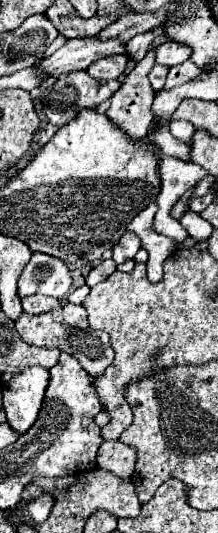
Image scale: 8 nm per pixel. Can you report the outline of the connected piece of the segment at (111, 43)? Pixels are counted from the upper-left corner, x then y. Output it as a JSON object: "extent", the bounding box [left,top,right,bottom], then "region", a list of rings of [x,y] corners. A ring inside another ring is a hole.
{"extent":[37,37,125,79],"region":[[[95,37],[69,39],[57,53],[41,59],[37,69],[41,75],[51,75],[57,79],[59,75],[87,69],[95,59],[113,53],[125,53],[123,43],[119,43],[117,39],[109,39],[109,41],[99,41]]]}

